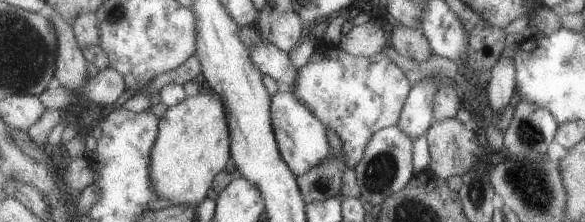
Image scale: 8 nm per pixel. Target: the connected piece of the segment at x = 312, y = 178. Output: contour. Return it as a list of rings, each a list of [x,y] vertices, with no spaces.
[[[341,150],[339,155],[331,151],[331,155],[323,163],[319,163],[302,177],[297,177],[307,205],[315,201],[336,198],[341,194],[343,175],[348,169],[346,151]]]

